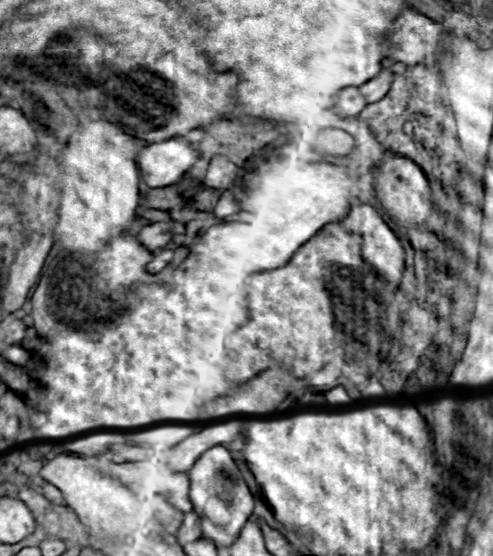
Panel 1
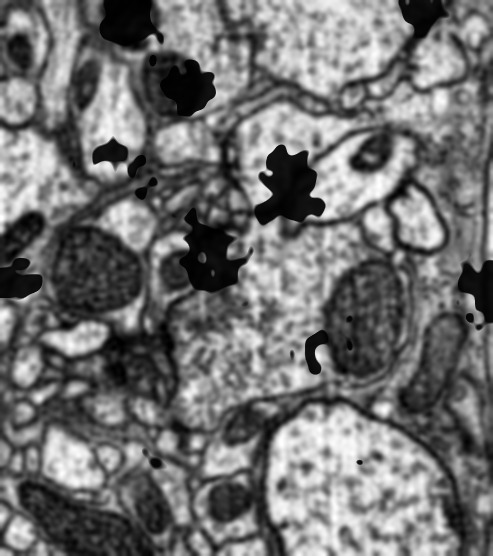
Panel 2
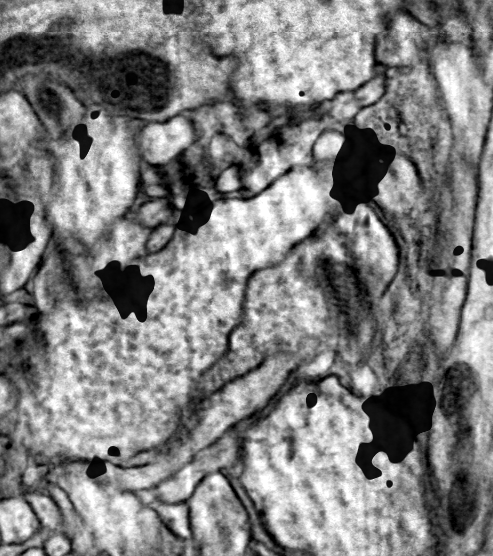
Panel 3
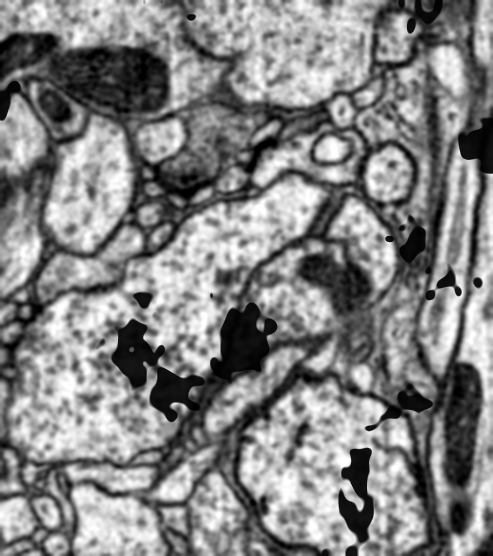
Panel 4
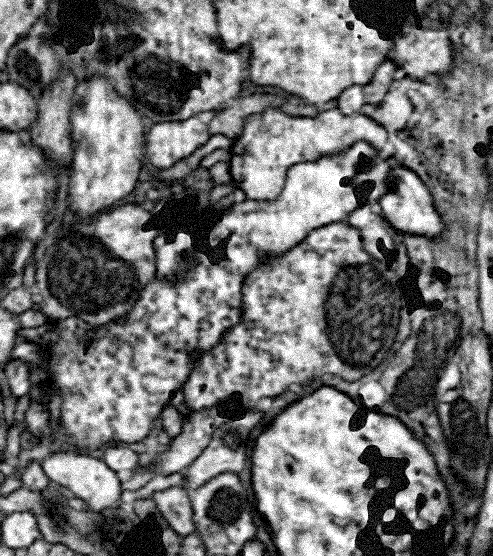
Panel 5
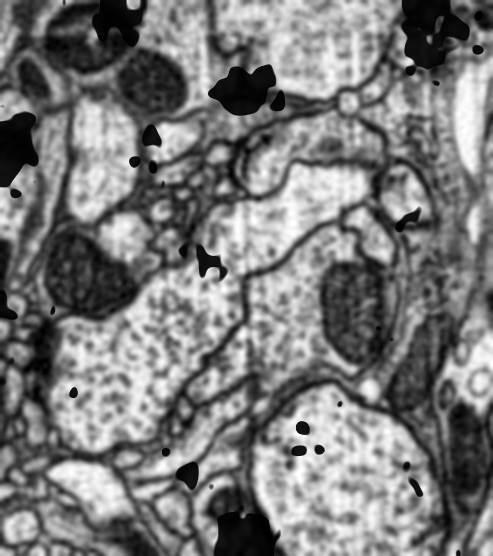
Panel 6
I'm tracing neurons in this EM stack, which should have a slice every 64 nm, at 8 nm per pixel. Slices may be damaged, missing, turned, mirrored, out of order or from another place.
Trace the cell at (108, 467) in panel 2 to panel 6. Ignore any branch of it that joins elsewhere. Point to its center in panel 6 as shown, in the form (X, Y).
(124, 460)

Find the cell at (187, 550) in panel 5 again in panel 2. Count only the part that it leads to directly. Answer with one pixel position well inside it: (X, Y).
(198, 544)

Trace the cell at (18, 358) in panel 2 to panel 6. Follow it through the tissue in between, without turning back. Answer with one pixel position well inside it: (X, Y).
(13, 389)

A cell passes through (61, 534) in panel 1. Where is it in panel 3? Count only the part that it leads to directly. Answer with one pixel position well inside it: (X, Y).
(70, 525)

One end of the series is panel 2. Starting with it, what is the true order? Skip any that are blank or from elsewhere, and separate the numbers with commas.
2, 5, 6, 1, 3, 4

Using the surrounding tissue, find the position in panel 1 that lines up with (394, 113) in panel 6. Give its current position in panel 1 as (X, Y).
(399, 110)

